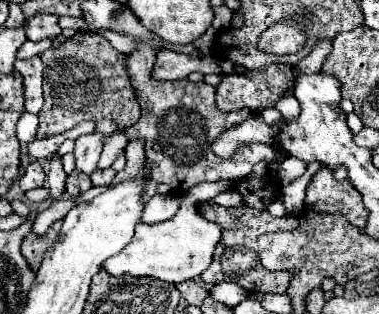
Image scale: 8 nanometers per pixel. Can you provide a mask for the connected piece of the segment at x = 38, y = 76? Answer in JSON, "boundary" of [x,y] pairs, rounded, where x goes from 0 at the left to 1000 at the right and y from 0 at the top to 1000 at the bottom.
{"boundary":[[[79,182],[69,194],[42,188],[42,226],[63,239],[63,283],[69,283],[69,354],[106,360],[111,347],[111,194],[106,182]]]}

